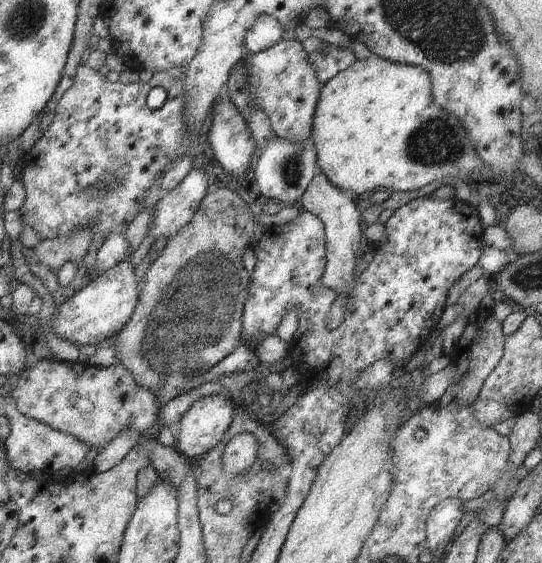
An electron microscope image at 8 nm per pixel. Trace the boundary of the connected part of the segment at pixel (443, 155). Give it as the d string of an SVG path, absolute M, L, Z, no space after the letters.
M371 54L368 59L363 61L357 60L351 67L339 72L321 88L313 114L311 135L316 149L317 169L322 171L334 186L353 192L357 199L372 195L379 189L387 191L413 191L413 189L421 189L421 187L429 185L432 181L443 179L443 177L459 177L459 175L471 173L473 169L481 169L485 163L483 163L474 150L461 120L457 119L454 115L448 114L434 102L431 88L432 83L429 74L420 67L393 63L375 54Z

